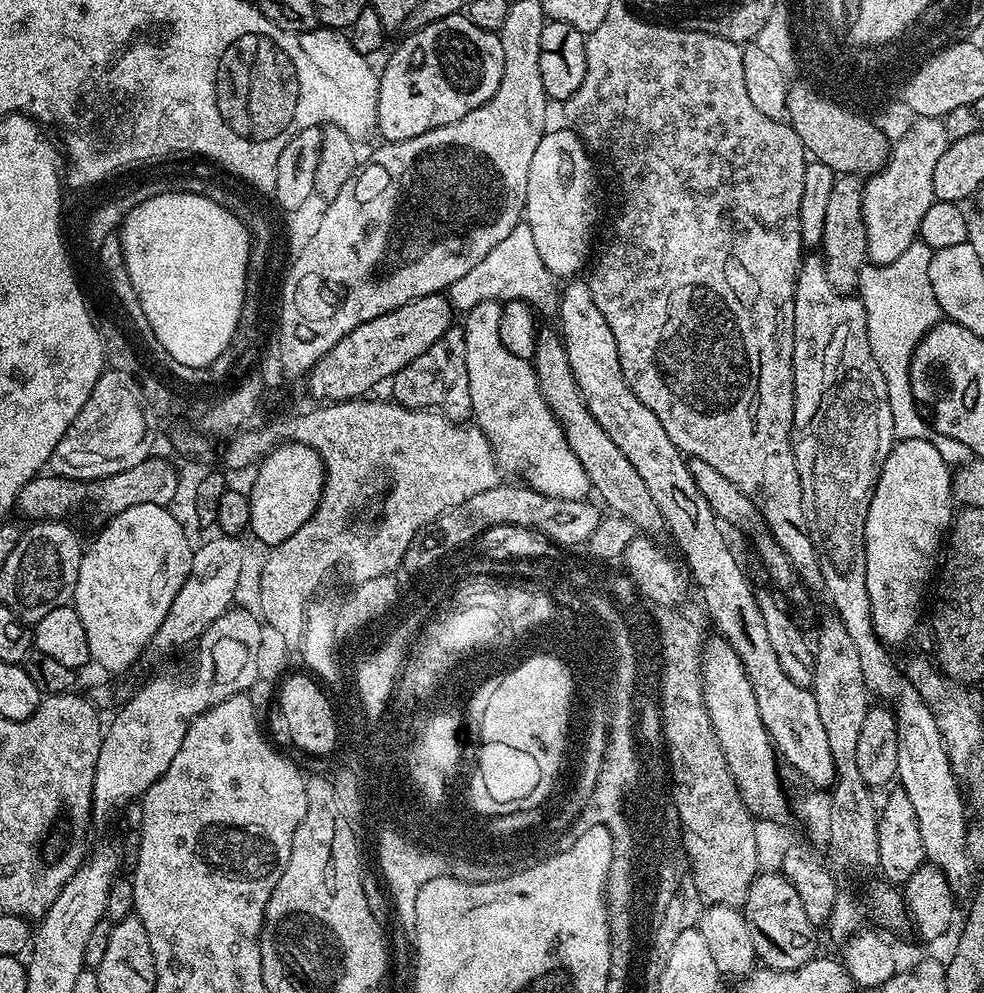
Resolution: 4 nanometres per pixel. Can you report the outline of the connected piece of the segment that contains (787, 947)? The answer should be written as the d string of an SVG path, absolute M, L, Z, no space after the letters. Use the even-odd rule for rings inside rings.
M761 871L753 880L750 890L746 894L742 905L743 916L749 926L750 936L759 963L766 968L775 968L777 972L794 972L803 964L808 964L817 955L816 932L817 929L806 918L806 910L802 910L802 898L798 898L798 890L779 871Z

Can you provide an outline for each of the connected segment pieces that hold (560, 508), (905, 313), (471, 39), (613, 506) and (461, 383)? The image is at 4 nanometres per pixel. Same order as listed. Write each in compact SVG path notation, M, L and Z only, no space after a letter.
M501 482L490 490L482 490L482 494L474 494L474 498L466 498L466 502L454 506L448 512L443 512L436 520L444 526L446 542L453 550L459 550L463 544L470 543L472 539L475 541L490 532L492 527L504 525L526 527L531 531L540 532L553 544L568 549L575 544L587 545L590 534L594 534L594 530L601 522L601 509L599 507L596 509L590 501L588 498L579 500L554 498L520 482L517 484Z
M917 238L888 265L865 263L860 271L858 295L866 310L866 334L870 340L870 354L874 354L874 362L878 362L878 370L882 370L882 378L886 380L886 398L890 398L890 415L894 418L896 440L931 440L947 464L959 466L968 463L968 448L962 446L962 442L934 431L925 413L916 403L910 382L912 355L918 342L942 320L938 300L928 277L933 253L934 249L929 244Z
M467 15L447 16L438 22L430 22L424 28L407 33L409 36L392 52L379 73L380 93L376 127L385 141L418 138L438 126L458 122L478 106L482 106L498 90L502 82L502 42L497 33L482 30L470 22Z
M541 327L536 333L536 353L533 354L531 365L536 370L536 377L540 383L542 394L556 415L556 420L564 428L566 442L570 450L582 462L582 470L586 470L595 495L604 499L603 507L609 513L626 517L640 534L656 534L652 532L665 531L664 519L658 510L658 502L654 502L646 482L642 482L638 470L630 466L630 458L610 442L610 434L598 426L598 422L590 414L588 404L583 394L578 390L578 382L574 382L574 374L570 370L568 355L564 349L564 342L559 331Z
M454 326L426 350L426 354L418 354L414 362L410 362L401 372L397 372L390 381L392 387L391 399L401 404L404 408L415 408L417 410L439 410L449 420L464 422L472 416L472 403L470 402L470 378L466 374L466 338L464 329Z

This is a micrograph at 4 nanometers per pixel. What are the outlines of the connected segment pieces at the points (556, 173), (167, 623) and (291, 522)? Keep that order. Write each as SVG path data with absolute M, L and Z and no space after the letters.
M563 127L558 129L557 132L552 132L553 130L545 131L542 142L538 142L538 150L534 150L534 162L530 162L530 174L528 175L528 189L526 190L524 210L526 213L526 223L534 234L534 243L538 245L538 254L542 254L542 262L546 262L546 270L550 270L553 276L557 278L572 278L583 270L584 263L588 260L588 251L592 248L592 231L596 228L596 172L592 169L593 157L590 155L584 141L572 131L571 127Z
M217 535L217 540L208 540L197 547L192 554L192 565L188 571L182 590L174 598L162 626L156 631L151 647L160 652L171 648L180 648L183 644L199 641L206 629L220 617L223 612L233 607L235 587L238 584L238 572L242 565L244 544L237 537Z
M281 442L260 461L252 484L252 523L250 532L265 546L286 542L314 514L324 489L324 463L310 446Z

